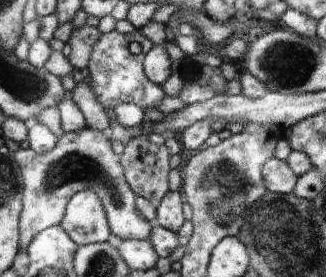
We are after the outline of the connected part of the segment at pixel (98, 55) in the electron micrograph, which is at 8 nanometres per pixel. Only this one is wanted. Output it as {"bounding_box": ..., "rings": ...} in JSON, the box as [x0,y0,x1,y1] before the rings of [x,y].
{"bounding_box":[87,29,166,111],"rings":[[[138,29],[126,35],[115,30],[110,35],[104,34],[98,41],[87,68],[90,85],[106,108],[116,111],[123,104],[134,103],[144,110],[156,111],[156,107],[166,99],[164,87],[152,82],[145,71],[146,57],[154,47],[156,45]]]}

